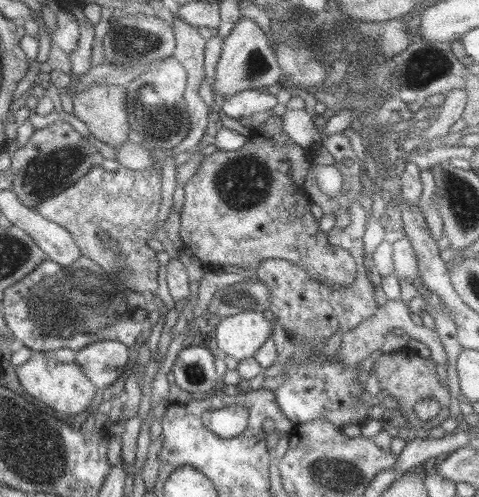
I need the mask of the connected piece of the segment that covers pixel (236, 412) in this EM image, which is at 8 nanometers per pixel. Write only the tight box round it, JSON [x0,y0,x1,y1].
[200,404,247,439]

